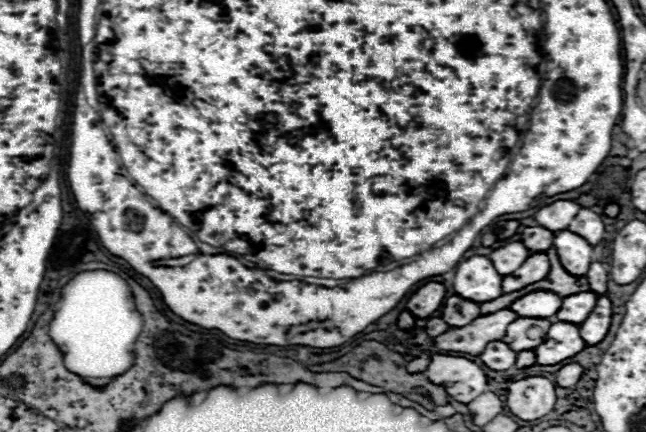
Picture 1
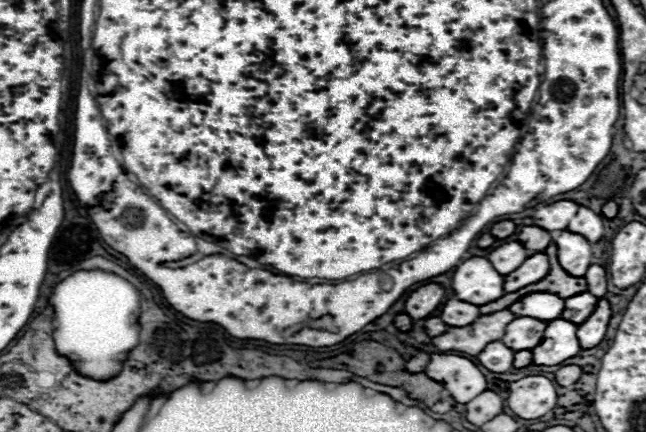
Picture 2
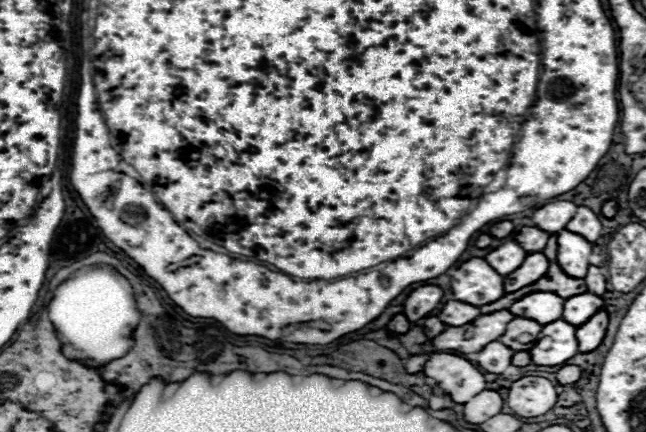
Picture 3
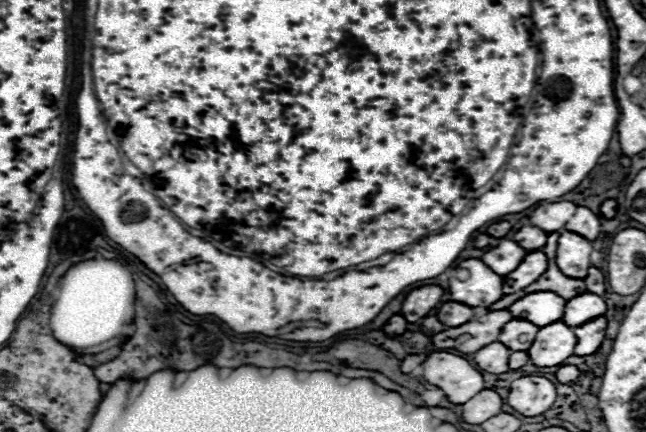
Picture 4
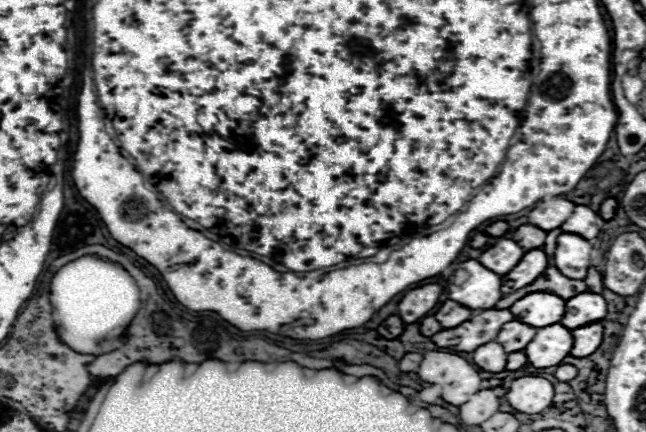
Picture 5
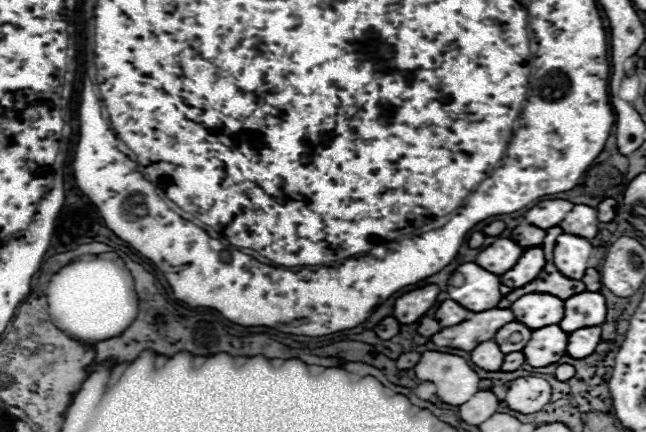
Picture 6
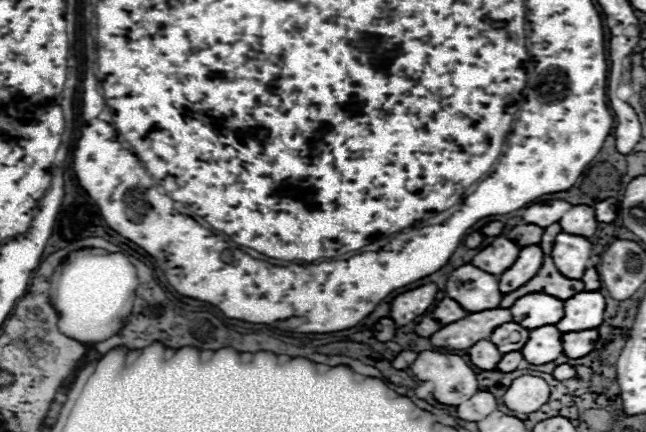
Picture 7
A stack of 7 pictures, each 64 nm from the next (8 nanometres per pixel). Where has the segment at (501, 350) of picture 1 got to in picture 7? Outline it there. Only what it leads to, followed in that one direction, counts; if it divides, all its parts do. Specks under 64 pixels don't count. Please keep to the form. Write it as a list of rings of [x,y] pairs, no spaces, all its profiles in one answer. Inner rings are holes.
[[[480,340],[472,348],[468,348],[468,356],[474,366],[482,370],[494,370],[502,354],[496,350],[496,346],[490,340]]]

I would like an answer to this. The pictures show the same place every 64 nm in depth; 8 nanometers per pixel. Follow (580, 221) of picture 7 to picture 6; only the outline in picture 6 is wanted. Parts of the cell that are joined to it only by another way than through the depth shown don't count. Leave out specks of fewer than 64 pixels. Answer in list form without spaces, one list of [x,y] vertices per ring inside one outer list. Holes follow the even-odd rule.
[[[574,206],[572,212],[566,214],[566,218],[560,222],[560,228],[566,234],[576,234],[582,238],[594,238],[598,232],[598,216],[596,210],[590,206]]]

